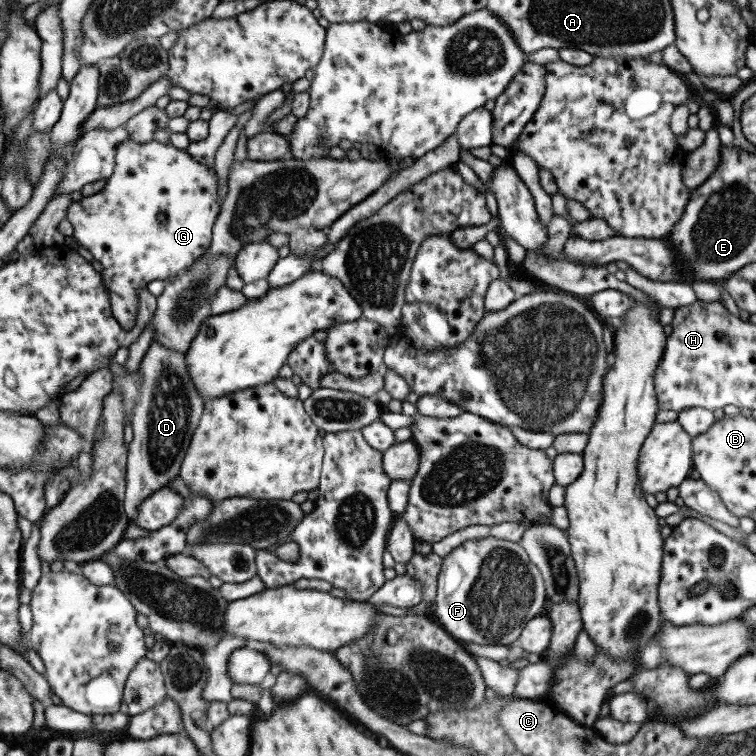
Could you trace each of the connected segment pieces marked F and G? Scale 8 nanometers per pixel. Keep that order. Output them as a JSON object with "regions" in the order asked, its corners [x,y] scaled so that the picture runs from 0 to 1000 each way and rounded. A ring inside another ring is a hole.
{"regions":[[[[644,709],[612,716],[585,738],[570,813],[573,821],[601,847],[632,853],[671,853],[683,851],[685,839],[697,821],[718,807],[721,788],[717,762],[687,720]]],[[[165,185],[157,189],[151,206],[147,233],[131,254],[95,266],[87,275],[86,291],[94,296],[95,312],[104,325],[115,329],[122,341],[135,352],[131,365],[136,369],[144,403],[152,425],[171,435],[179,427],[181,385],[198,370],[220,373],[249,354],[278,324],[280,299],[291,280],[292,263],[287,258],[287,234],[282,220],[254,209],[250,200],[229,196],[205,187],[181,189]],[[208,282],[217,282],[218,296],[209,296]]]]}

